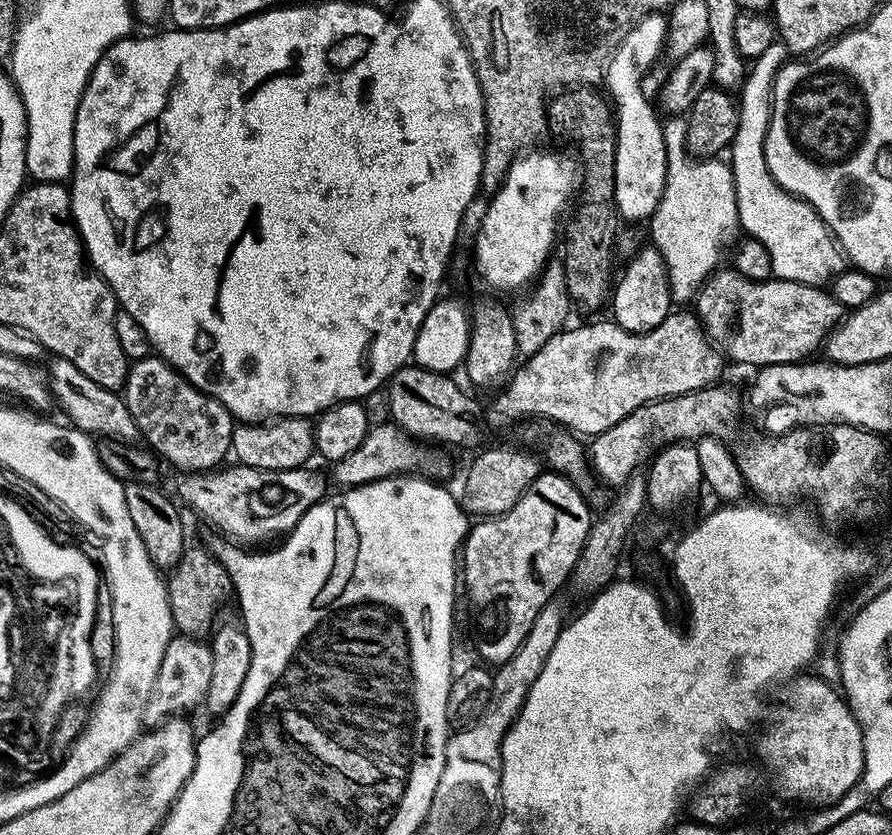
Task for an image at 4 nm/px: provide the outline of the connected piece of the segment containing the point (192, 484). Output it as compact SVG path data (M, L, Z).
M241 463L236 468L228 467L177 475L175 495L181 501L184 499L188 503L185 505L207 527L241 546L260 546L263 540L283 537L304 517L306 510L326 496L323 478L308 466L285 472L248 468Z

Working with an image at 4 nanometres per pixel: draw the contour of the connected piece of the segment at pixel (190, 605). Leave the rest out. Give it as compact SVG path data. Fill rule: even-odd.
M190 544L185 547L179 562L169 576L166 587L175 629L185 636L200 638L207 635L213 629L216 620L214 616L220 602L233 591L228 571L222 566L220 560L209 554L205 546Z

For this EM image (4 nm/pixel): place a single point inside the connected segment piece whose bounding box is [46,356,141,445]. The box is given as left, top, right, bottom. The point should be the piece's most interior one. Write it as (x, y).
(92, 408)

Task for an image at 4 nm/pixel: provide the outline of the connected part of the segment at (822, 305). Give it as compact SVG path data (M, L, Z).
M717 270L705 280L694 297L695 315L708 339L725 357L740 364L753 364L753 369L765 368L767 364L799 364L807 361L812 351L819 349L831 334L832 329L846 316L846 309L823 287L806 285L800 281L769 278L751 280L735 270Z

